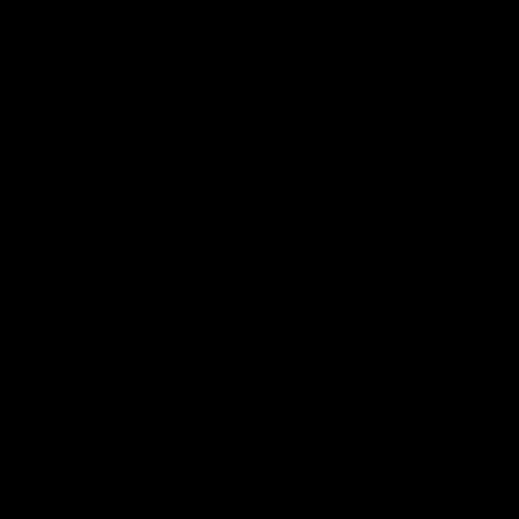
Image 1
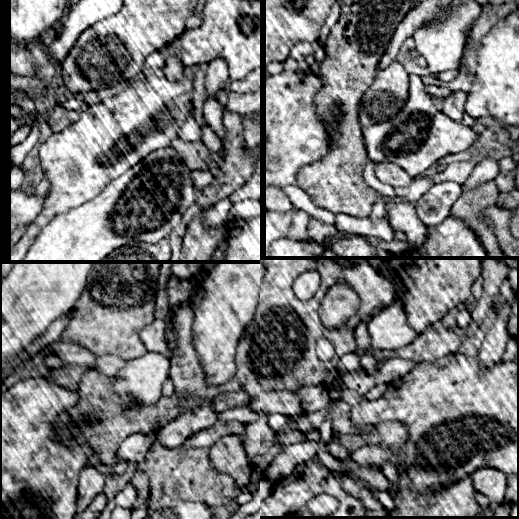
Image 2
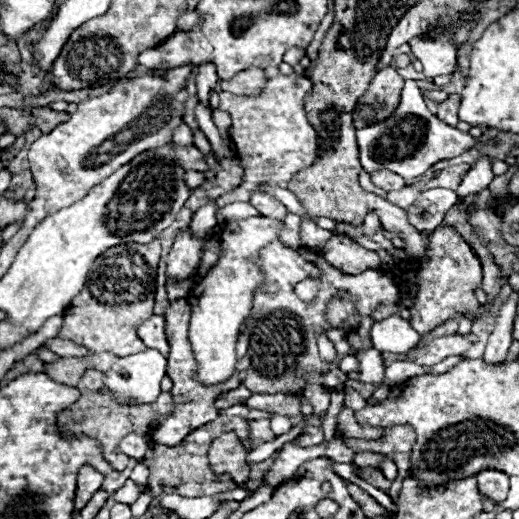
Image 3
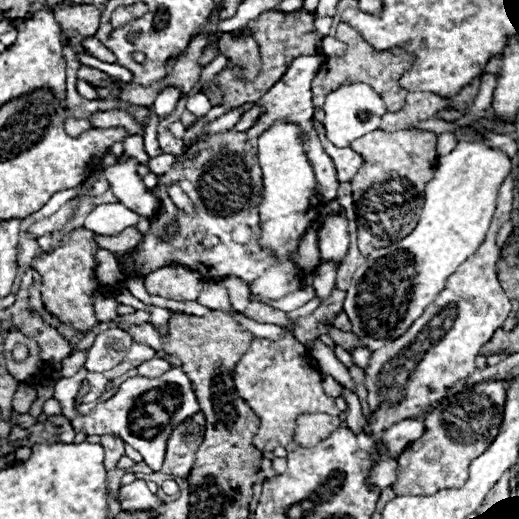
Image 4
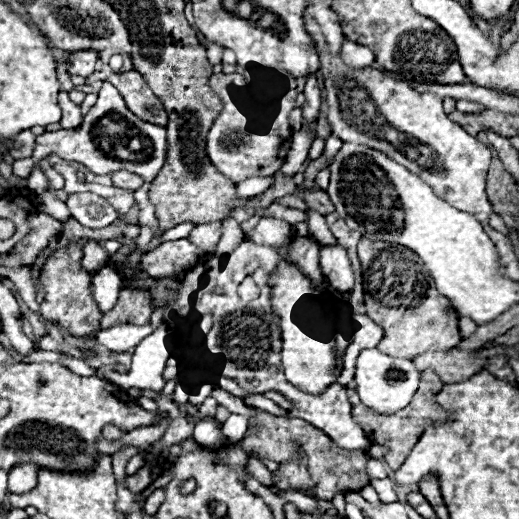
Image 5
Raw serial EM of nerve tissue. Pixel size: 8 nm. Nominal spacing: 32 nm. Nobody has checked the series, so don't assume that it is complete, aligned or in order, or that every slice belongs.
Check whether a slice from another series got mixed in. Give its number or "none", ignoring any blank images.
none

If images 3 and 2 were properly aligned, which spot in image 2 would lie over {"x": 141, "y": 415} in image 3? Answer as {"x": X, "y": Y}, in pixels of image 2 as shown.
{"x": 142, "y": 419}

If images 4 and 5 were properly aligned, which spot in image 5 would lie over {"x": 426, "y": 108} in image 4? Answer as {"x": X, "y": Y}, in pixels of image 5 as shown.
{"x": 457, "y": 366}

